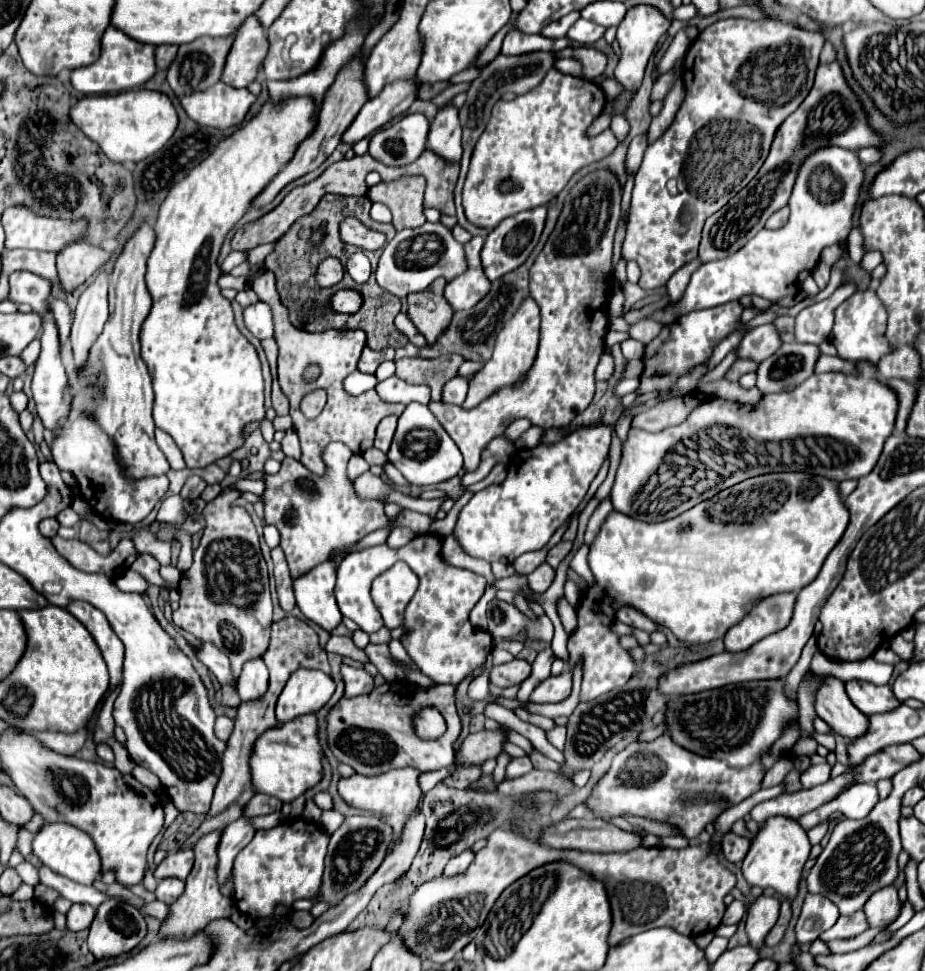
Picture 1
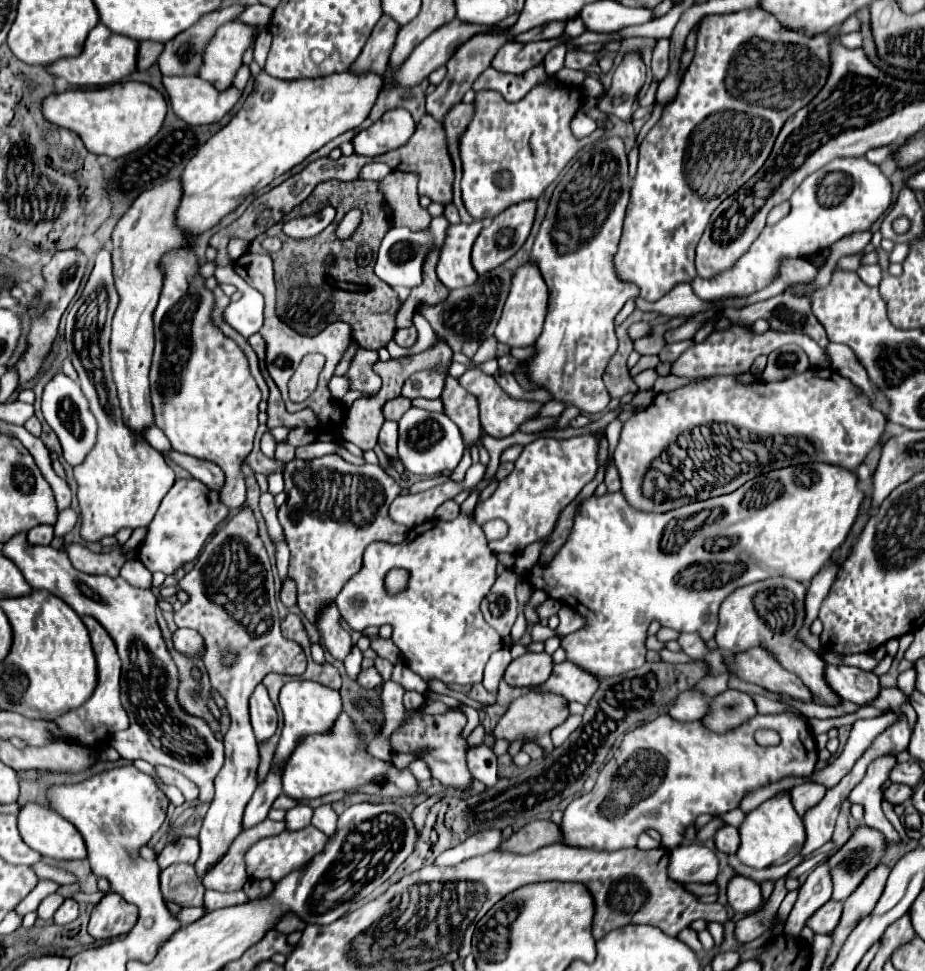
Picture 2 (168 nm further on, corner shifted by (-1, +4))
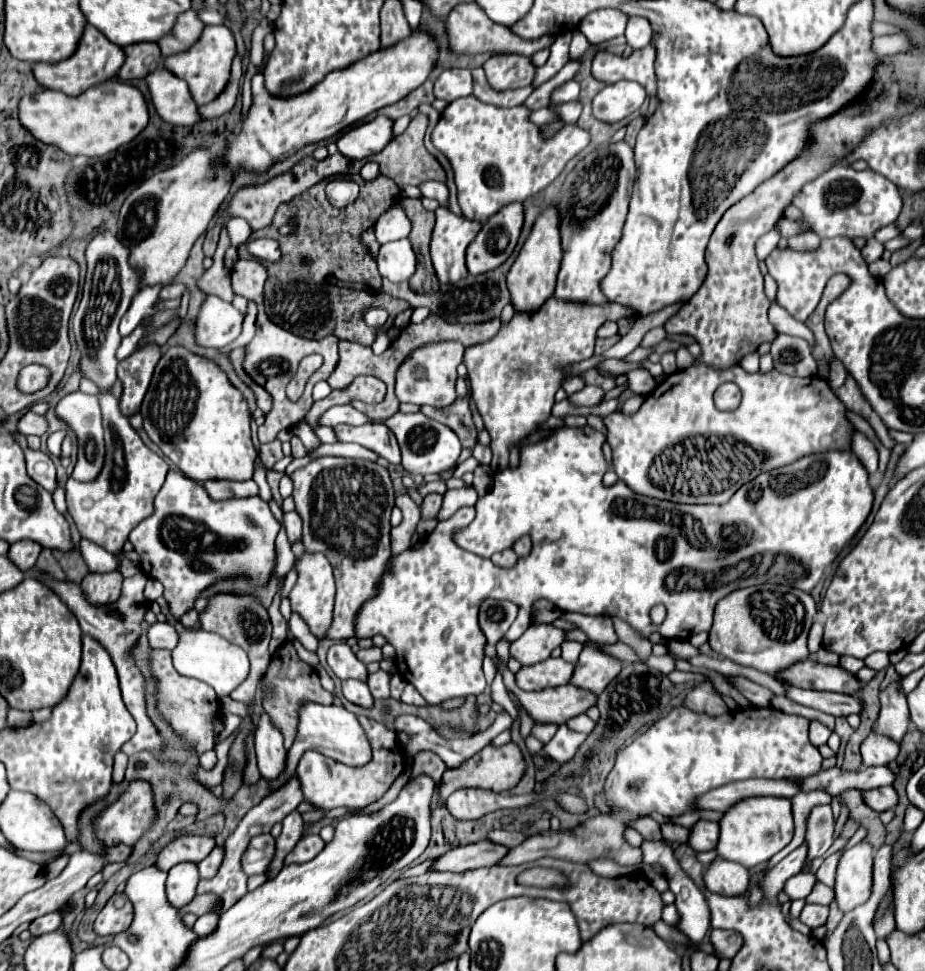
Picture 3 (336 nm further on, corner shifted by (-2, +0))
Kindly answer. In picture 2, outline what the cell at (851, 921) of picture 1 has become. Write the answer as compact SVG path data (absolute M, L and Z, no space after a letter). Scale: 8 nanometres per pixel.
M830 899L828 903L824 903L824 907L820 911L816 911L810 919L808 919L808 927L814 933L832 933L834 927L838 925L842 915L842 903Z

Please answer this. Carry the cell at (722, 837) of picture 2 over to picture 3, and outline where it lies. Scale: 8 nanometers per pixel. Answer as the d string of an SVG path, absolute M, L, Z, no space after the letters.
M699 821L689 837L689 845L695 851L711 851L719 841L719 823L717 821Z

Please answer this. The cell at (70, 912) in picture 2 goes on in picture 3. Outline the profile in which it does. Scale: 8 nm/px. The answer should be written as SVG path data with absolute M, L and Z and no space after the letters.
M53 911L53 913L47 913L47 915L39 917L39 919L35 919L29 925L29 931L31 931L31 935L39 937L39 935L45 935L45 933L57 931L61 925L63 925L63 915L59 911Z

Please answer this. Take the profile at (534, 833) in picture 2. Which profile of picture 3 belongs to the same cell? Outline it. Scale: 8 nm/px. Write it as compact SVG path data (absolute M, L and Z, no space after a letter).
M477 841L471 845L455 847L449 853L441 855L433 869L437 871L467 871L467 869L477 869L477 867L487 867L487 865L497 865L501 859L507 857L509 847L489 843L489 841Z

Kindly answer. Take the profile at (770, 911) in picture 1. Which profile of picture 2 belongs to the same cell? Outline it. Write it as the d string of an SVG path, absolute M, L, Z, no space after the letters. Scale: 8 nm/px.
M734 875L728 881L726 895L728 895L728 905L734 911L752 911L758 909L762 903L760 885L754 879L744 875Z

